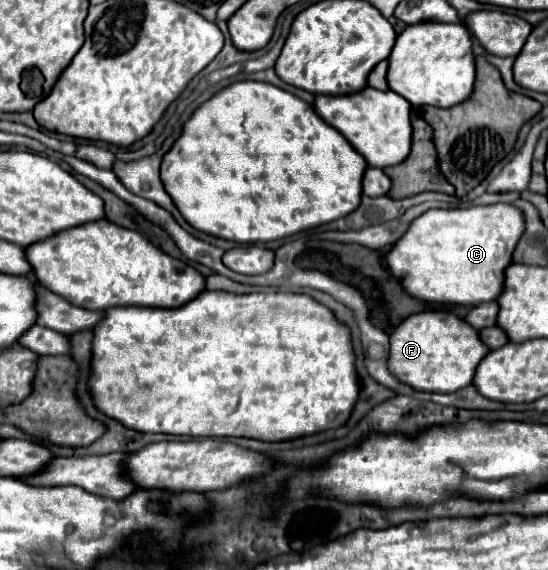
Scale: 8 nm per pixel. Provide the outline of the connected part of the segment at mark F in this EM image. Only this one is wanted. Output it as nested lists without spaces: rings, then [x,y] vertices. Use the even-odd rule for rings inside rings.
[[[421,311],[415,315],[409,315],[399,323],[399,327],[389,337],[389,359],[387,367],[395,379],[401,383],[407,383],[409,387],[415,387],[415,391],[427,391],[427,393],[455,393],[471,383],[475,367],[485,357],[489,349],[481,343],[477,331],[467,325],[463,319],[455,317],[449,311]]]

